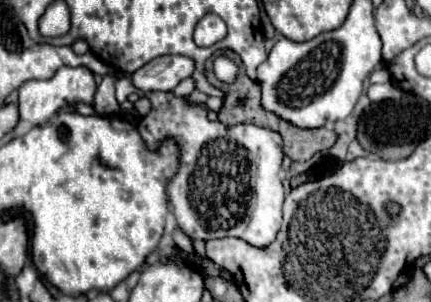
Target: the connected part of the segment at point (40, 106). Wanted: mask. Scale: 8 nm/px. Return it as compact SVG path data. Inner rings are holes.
M61 67L57 75L47 81L27 81L19 87L19 117L23 121L31 121L33 125L47 125L63 107L71 107L75 103L93 105L95 89L95 77L87 67Z

